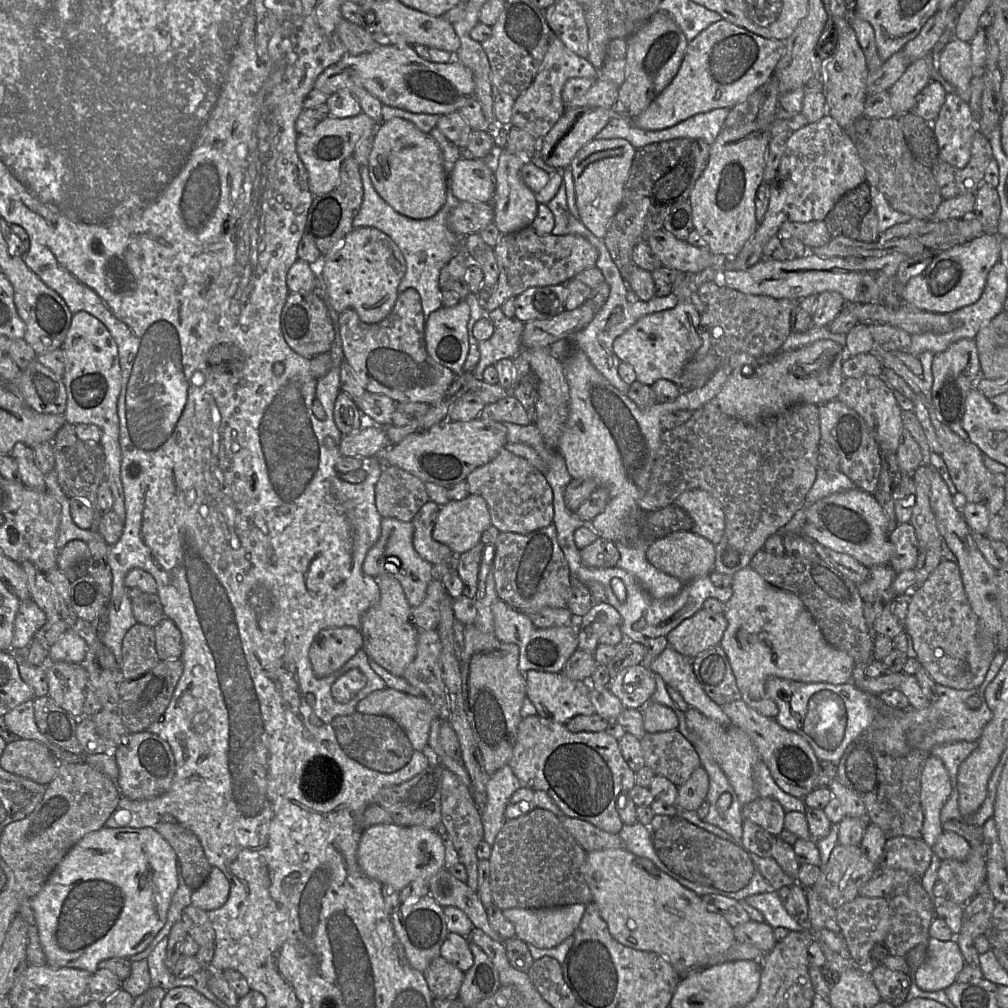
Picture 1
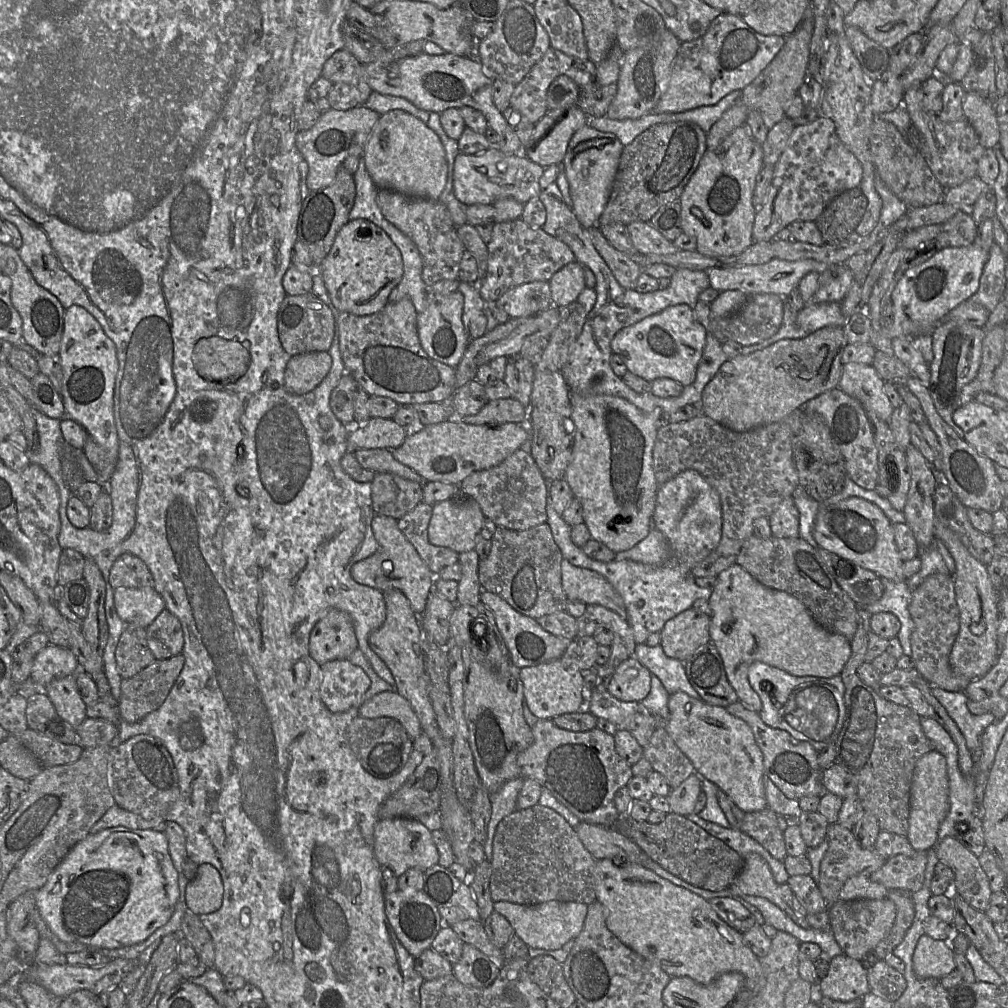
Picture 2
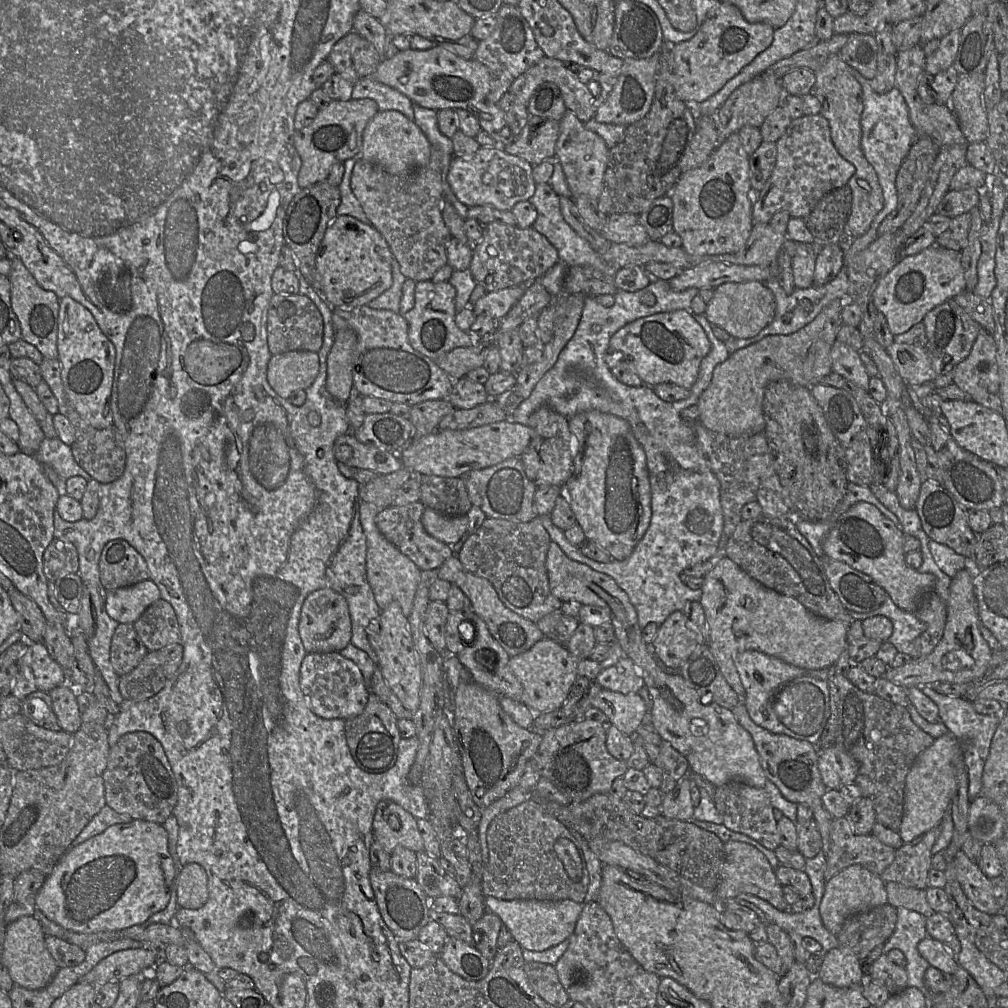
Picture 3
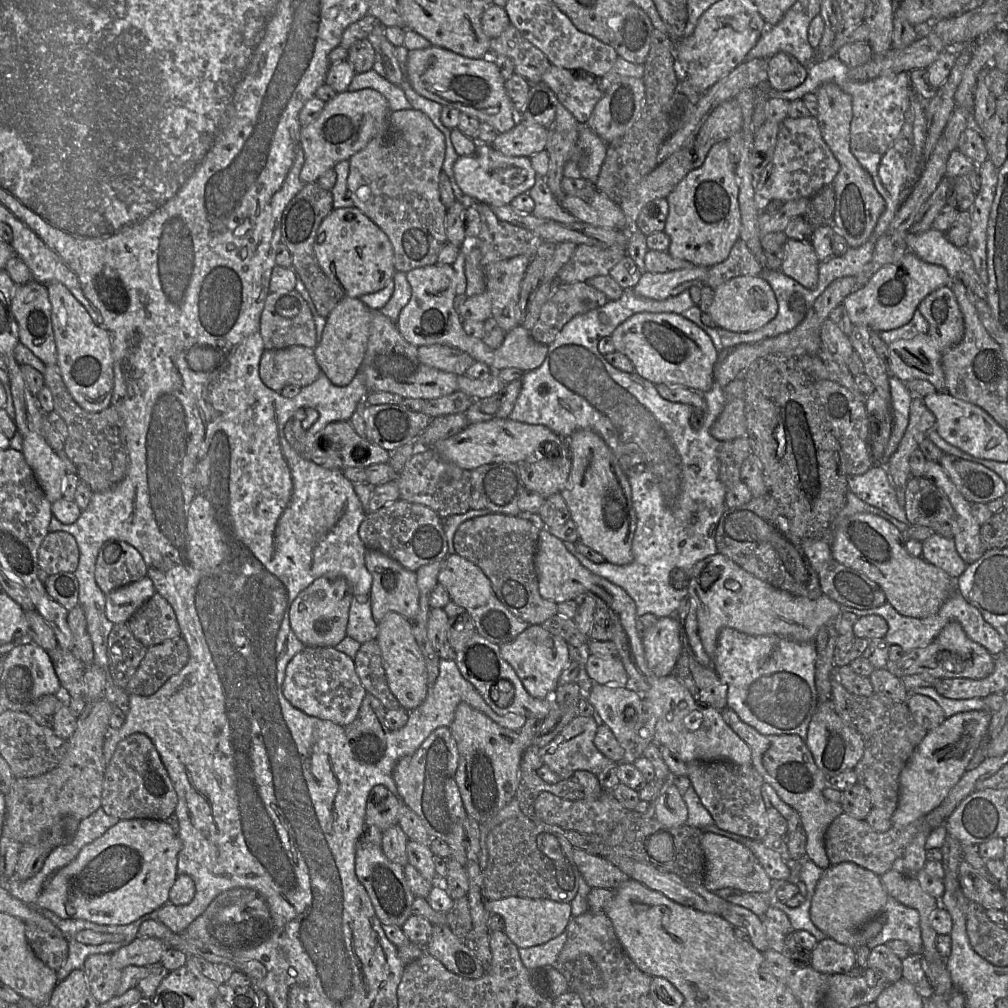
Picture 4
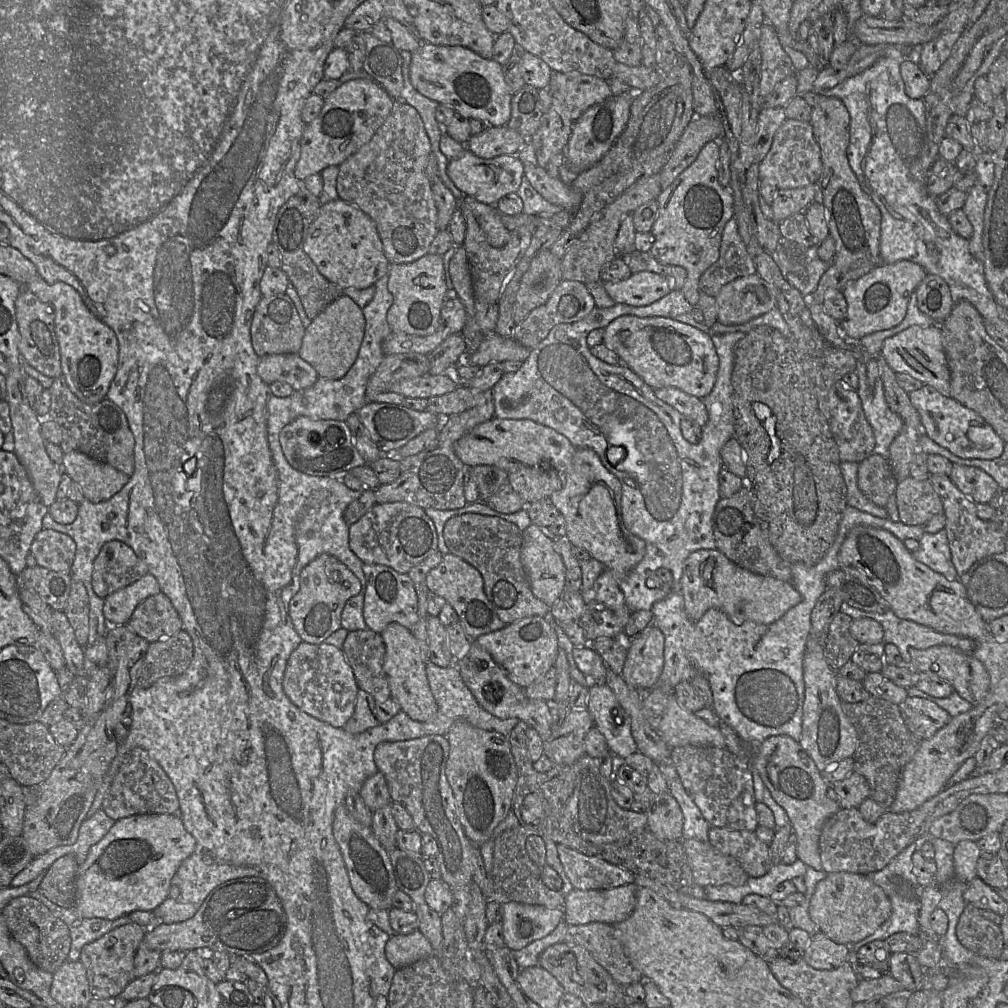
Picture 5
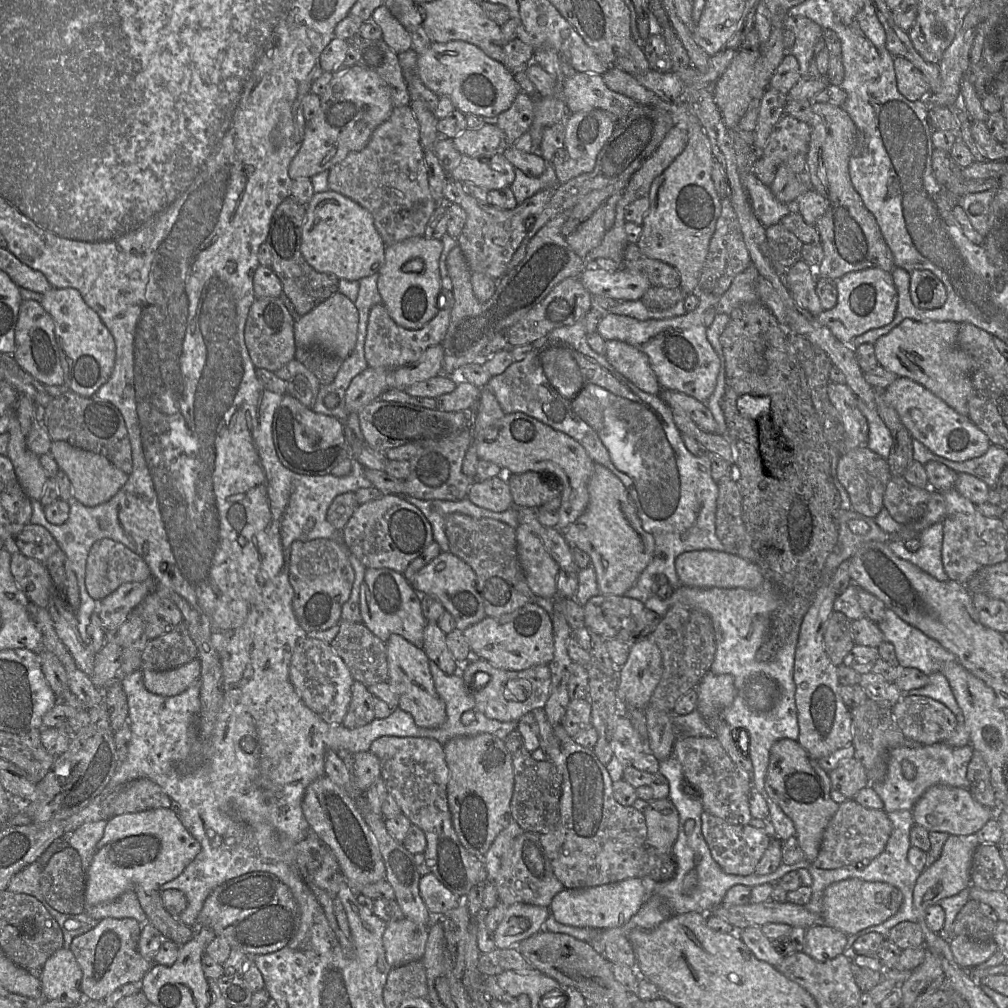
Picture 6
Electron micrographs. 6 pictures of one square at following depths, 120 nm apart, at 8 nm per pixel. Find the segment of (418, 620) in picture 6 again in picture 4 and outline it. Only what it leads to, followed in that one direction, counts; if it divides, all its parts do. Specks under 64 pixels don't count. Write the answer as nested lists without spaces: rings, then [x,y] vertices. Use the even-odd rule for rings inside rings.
[[[366,550],[365,565],[372,575],[372,616],[376,623],[388,612],[397,612],[408,620],[419,611],[419,589],[416,572],[404,568],[399,562],[378,551]]]

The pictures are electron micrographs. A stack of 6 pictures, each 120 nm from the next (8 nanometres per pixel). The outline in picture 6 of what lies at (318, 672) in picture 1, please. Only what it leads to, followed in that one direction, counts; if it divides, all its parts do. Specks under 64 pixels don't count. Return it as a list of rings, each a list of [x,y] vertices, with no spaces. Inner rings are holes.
[[[318,538],[292,543],[289,567],[289,581],[294,590],[292,607],[307,633],[324,631],[340,623],[342,606],[351,595],[354,579],[355,572],[340,542]]]

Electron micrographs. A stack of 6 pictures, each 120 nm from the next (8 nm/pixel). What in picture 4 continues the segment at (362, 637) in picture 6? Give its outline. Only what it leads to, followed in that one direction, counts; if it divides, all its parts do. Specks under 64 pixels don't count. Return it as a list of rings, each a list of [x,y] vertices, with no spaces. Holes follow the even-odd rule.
[[[377,640],[362,643],[353,660],[366,693],[375,696],[387,710],[400,708],[398,700],[388,686]]]

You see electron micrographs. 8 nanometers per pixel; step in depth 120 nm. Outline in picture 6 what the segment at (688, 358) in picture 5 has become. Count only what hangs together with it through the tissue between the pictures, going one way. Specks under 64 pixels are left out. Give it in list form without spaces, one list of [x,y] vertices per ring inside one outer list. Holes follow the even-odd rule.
[[[709,292],[697,293],[697,307],[683,316],[643,321],[608,313],[601,318],[596,332],[605,340],[626,342],[646,354],[662,390],[681,392],[706,403],[716,388],[720,359],[707,339],[703,317],[706,310],[716,309],[720,297]]]

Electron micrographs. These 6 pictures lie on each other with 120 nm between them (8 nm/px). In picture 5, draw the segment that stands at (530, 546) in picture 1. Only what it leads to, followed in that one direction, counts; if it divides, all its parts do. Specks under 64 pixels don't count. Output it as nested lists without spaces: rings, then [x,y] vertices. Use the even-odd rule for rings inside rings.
[[[465,513],[453,516],[446,522],[444,538],[450,553],[481,573],[485,594],[504,623],[530,616],[549,617],[552,606],[537,598],[531,590],[521,562],[523,532],[515,524],[499,517]]]

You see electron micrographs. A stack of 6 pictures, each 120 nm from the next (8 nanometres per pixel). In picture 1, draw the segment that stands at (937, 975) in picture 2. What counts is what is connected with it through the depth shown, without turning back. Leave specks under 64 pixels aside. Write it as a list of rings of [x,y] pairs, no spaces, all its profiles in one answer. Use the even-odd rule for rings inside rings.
[[[955,937],[949,941],[929,938],[927,956],[915,971],[917,986],[923,991],[945,990],[956,981],[965,961]]]

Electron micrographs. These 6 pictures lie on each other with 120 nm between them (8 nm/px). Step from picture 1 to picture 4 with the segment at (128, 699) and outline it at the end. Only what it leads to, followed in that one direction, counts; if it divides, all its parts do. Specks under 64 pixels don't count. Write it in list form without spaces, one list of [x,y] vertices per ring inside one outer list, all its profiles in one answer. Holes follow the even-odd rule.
[[[182,636],[148,647],[124,690],[128,695],[151,696],[188,660],[189,648]]]

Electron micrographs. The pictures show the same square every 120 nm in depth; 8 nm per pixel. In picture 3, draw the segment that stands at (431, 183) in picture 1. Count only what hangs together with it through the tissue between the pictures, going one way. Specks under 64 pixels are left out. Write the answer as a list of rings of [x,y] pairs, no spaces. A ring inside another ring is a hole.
[[[386,110],[378,111],[367,124],[360,158],[381,167],[389,174],[408,175],[428,164],[431,151],[431,143],[413,120],[398,111]]]

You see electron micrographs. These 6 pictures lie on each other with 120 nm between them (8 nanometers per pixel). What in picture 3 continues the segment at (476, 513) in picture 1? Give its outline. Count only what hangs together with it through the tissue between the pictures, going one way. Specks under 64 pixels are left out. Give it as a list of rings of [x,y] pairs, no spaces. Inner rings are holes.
[[[426,507],[422,523],[428,534],[445,544],[454,545],[466,534],[469,521],[467,515],[446,516]]]

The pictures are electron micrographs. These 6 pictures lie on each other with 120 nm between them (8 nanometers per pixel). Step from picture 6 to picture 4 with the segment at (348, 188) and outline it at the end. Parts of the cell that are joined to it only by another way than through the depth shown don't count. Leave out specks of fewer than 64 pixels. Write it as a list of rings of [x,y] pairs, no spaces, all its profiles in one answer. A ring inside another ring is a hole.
[[[413,108],[391,112],[388,124],[395,135],[394,140],[384,143],[374,137],[349,159],[347,189],[354,206],[388,237],[393,248],[395,270],[407,273],[435,265],[447,243],[447,208],[439,192],[445,141],[431,120]]]

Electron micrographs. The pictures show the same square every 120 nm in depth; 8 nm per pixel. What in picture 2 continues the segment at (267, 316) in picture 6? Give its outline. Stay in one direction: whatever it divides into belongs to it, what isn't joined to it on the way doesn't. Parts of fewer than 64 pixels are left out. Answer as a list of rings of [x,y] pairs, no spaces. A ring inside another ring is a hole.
[[[312,292],[286,294],[277,313],[277,331],[283,349],[291,356],[328,351],[333,339],[334,319],[327,305]]]

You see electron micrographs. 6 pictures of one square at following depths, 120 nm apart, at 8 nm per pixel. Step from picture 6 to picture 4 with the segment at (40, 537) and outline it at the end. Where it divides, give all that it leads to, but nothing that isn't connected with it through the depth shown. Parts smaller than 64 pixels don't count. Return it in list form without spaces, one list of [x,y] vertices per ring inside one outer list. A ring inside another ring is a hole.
[[[64,531],[49,532],[39,547],[38,562],[48,575],[75,572],[79,548],[73,535]]]

